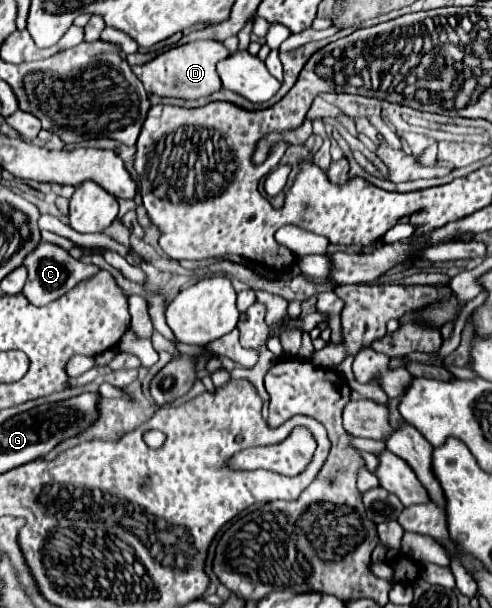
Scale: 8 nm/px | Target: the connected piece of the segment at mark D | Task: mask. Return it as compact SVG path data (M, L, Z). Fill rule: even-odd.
M196 40L176 48L166 50L164 54L156 56L154 60L134 66L132 72L140 78L148 94L166 96L166 98L184 98L184 100L198 100L202 96L210 96L222 88L220 78L216 74L216 64L222 58L228 58L230 52L222 42L214 40Z

